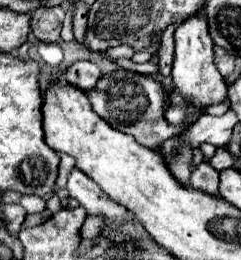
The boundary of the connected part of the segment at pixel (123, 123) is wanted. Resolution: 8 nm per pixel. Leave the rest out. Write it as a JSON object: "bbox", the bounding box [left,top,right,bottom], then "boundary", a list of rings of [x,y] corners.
{"bbox":[88,70,178,148],"boundary":[[[116,70],[110,72],[110,76],[102,76],[98,80],[98,86],[94,90],[88,90],[88,100],[92,104],[92,110],[106,120],[112,128],[130,134],[138,138],[140,144],[148,148],[158,148],[166,138],[172,138],[178,134],[178,126],[170,126],[162,114],[166,110],[166,90],[154,76],[144,76],[128,70]]]}

